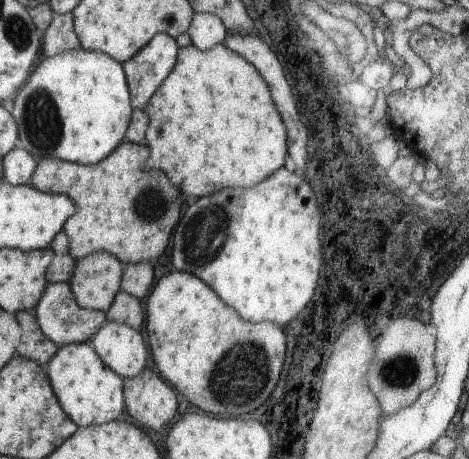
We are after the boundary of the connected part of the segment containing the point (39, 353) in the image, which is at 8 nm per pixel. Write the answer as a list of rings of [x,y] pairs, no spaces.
[[[33,312],[17,313],[17,321],[23,329],[17,355],[33,360],[43,367],[59,351],[60,346],[43,335]]]

